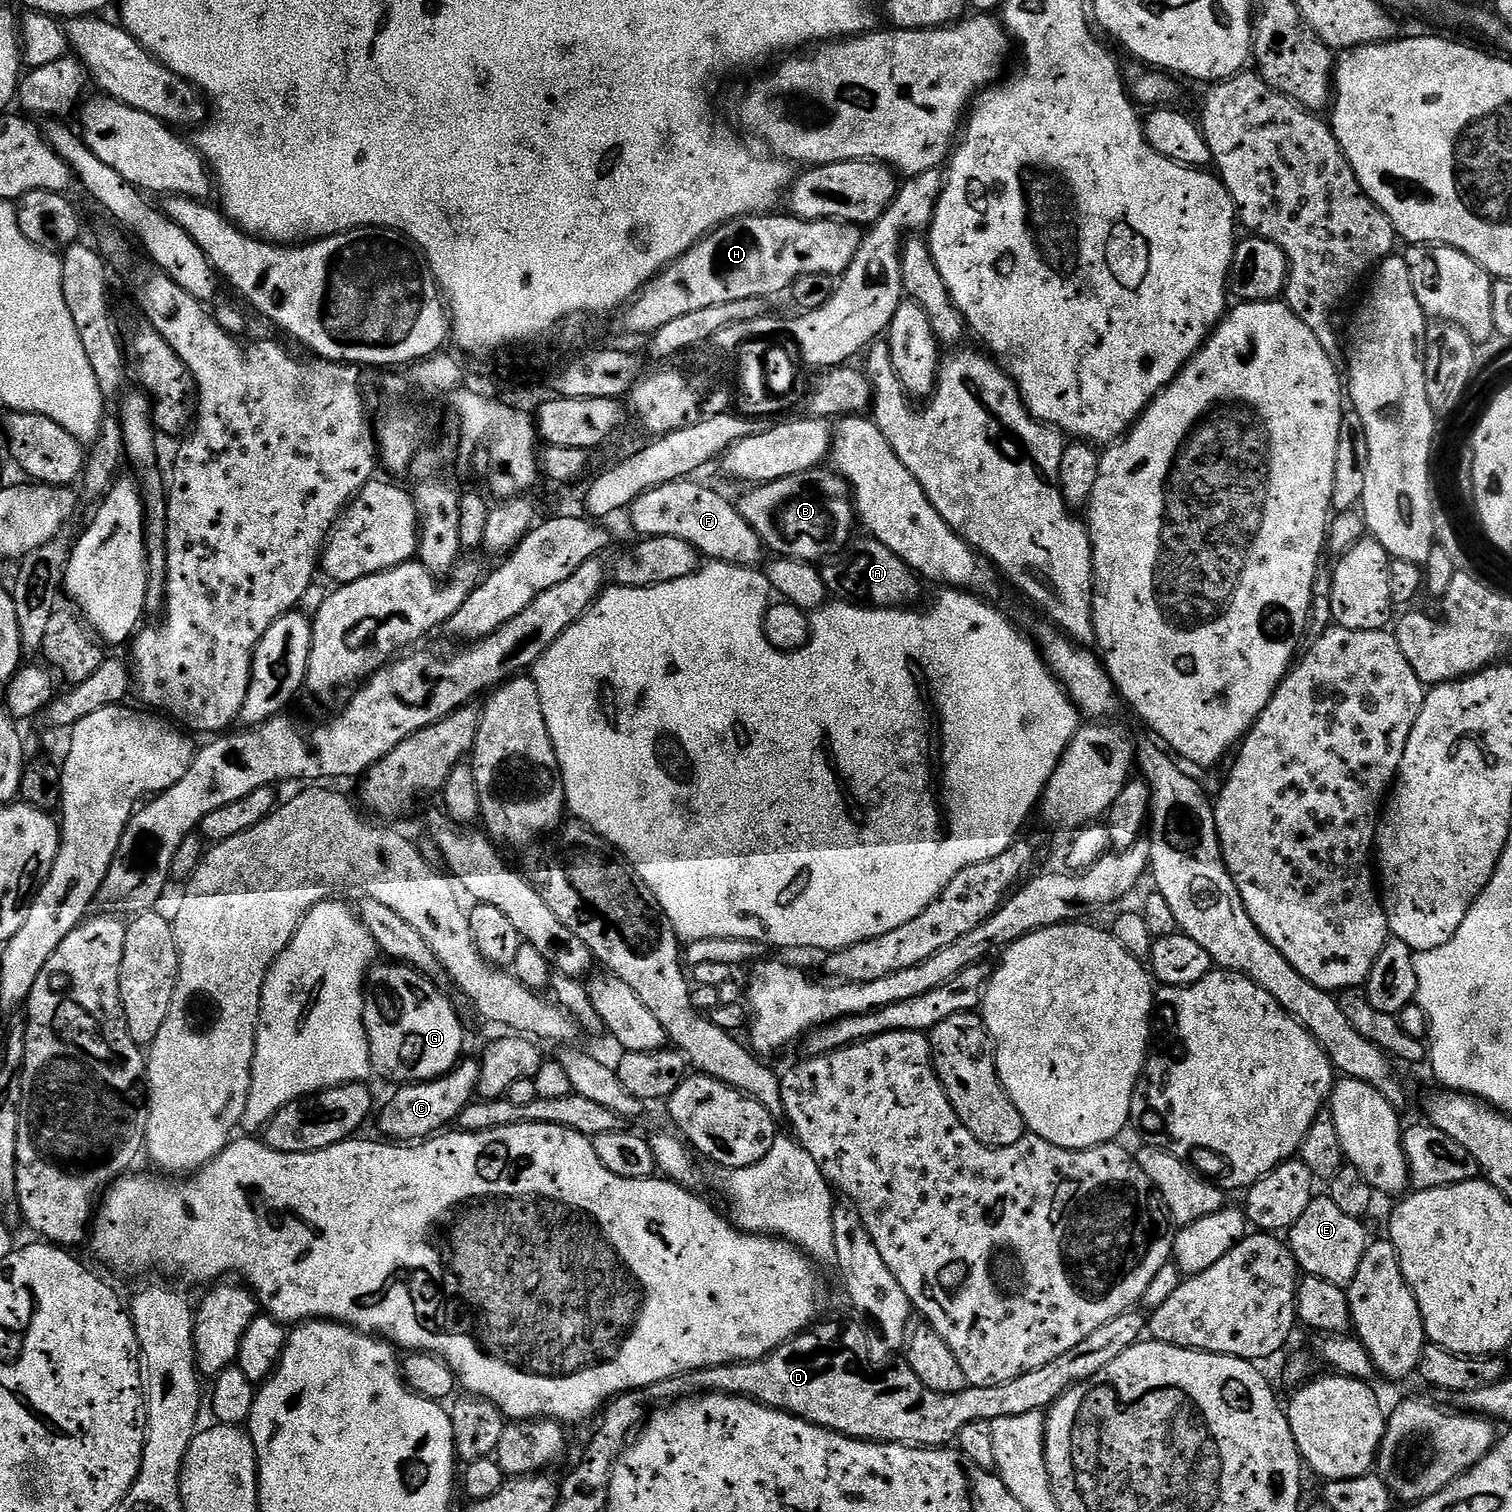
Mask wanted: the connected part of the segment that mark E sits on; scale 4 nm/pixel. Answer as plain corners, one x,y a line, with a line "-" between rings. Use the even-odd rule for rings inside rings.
1327,1194
1313,1195
1302,1218
1286,1233
1286,1243
1294,1254
1297,1269
1314,1278
1347,1286
1354,1274
1358,1274
1362,1254
1366,1254
1370,1243
1364,1223
1363,1219
1350,1218
1350,1214
1345,1214

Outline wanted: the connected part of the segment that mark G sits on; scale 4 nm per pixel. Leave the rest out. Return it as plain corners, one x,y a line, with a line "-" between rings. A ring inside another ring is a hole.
380,962
369,971
364,994
368,1049
375,1075
393,1080
393,1085
437,1080
448,1075
465,1055
464,1024
455,1006
432,984
429,977
406,964

